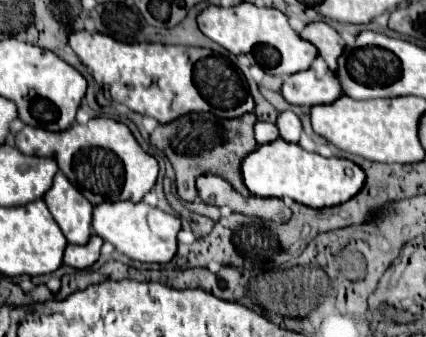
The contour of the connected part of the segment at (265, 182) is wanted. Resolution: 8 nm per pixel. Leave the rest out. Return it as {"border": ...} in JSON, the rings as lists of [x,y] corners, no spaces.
{"border":[[[282,138],[258,146],[242,162],[244,184],[254,196],[262,198],[292,198],[310,208],[338,206],[356,196],[366,180],[364,170],[346,158],[324,158],[320,154],[306,152],[298,144],[290,144]]]}

